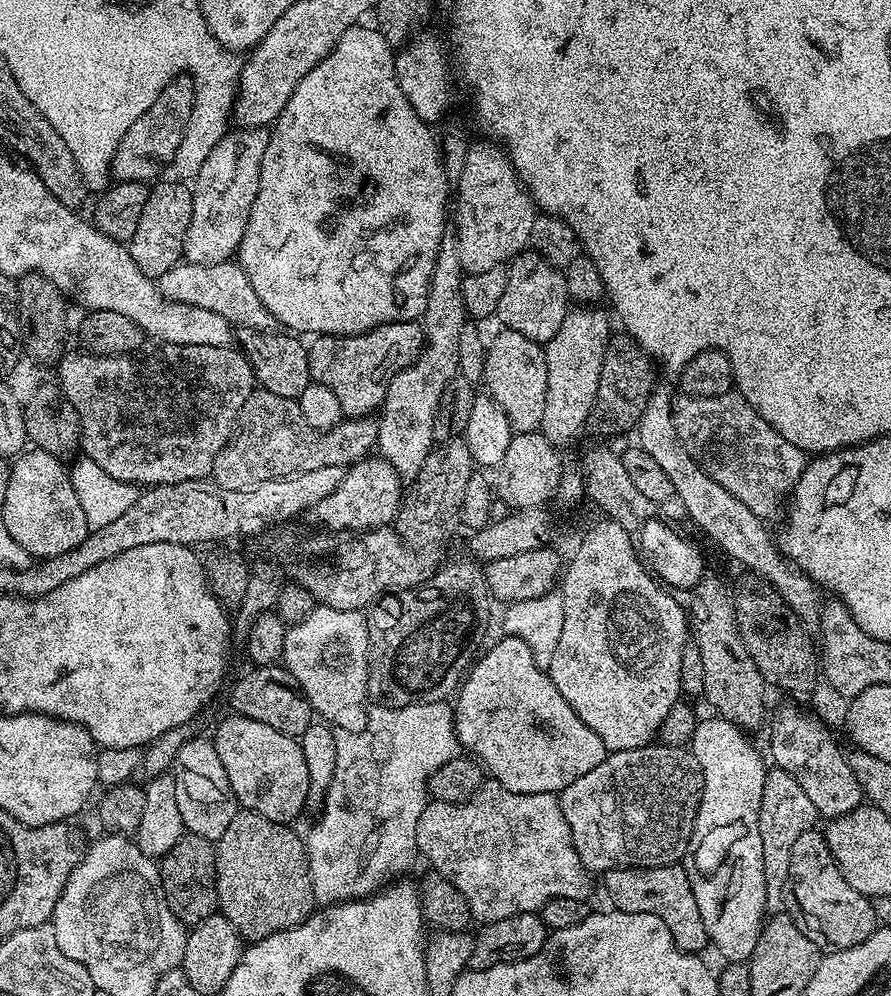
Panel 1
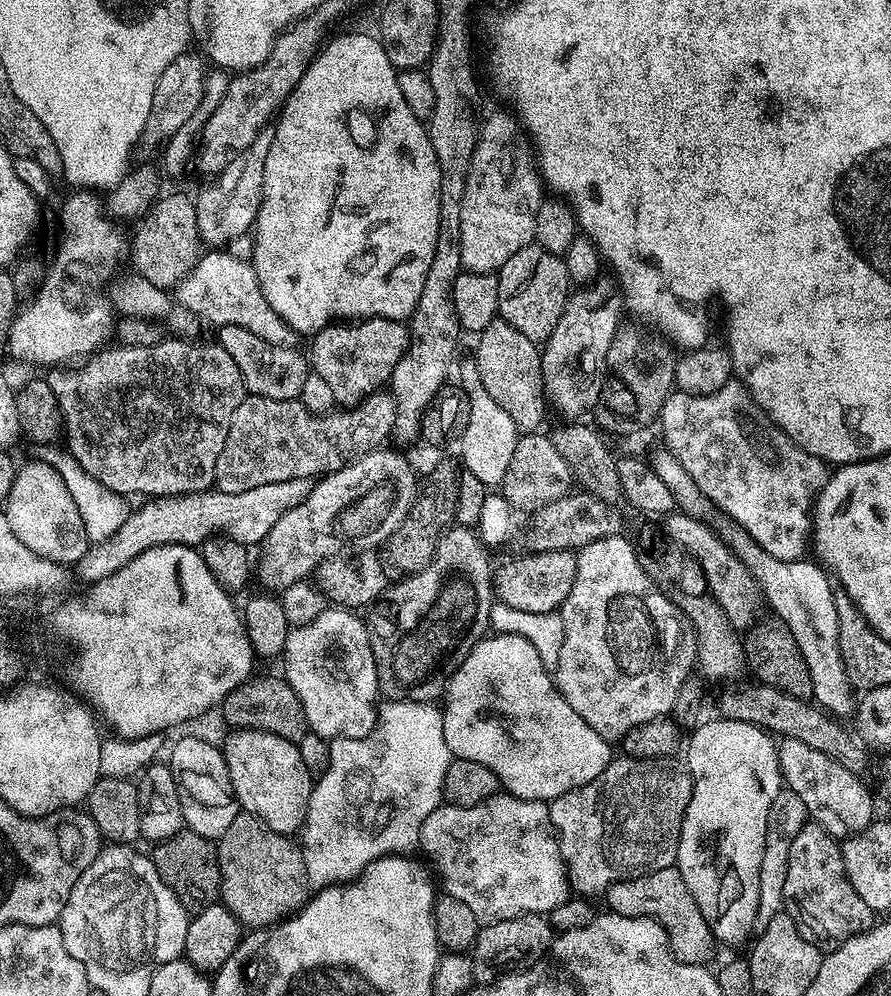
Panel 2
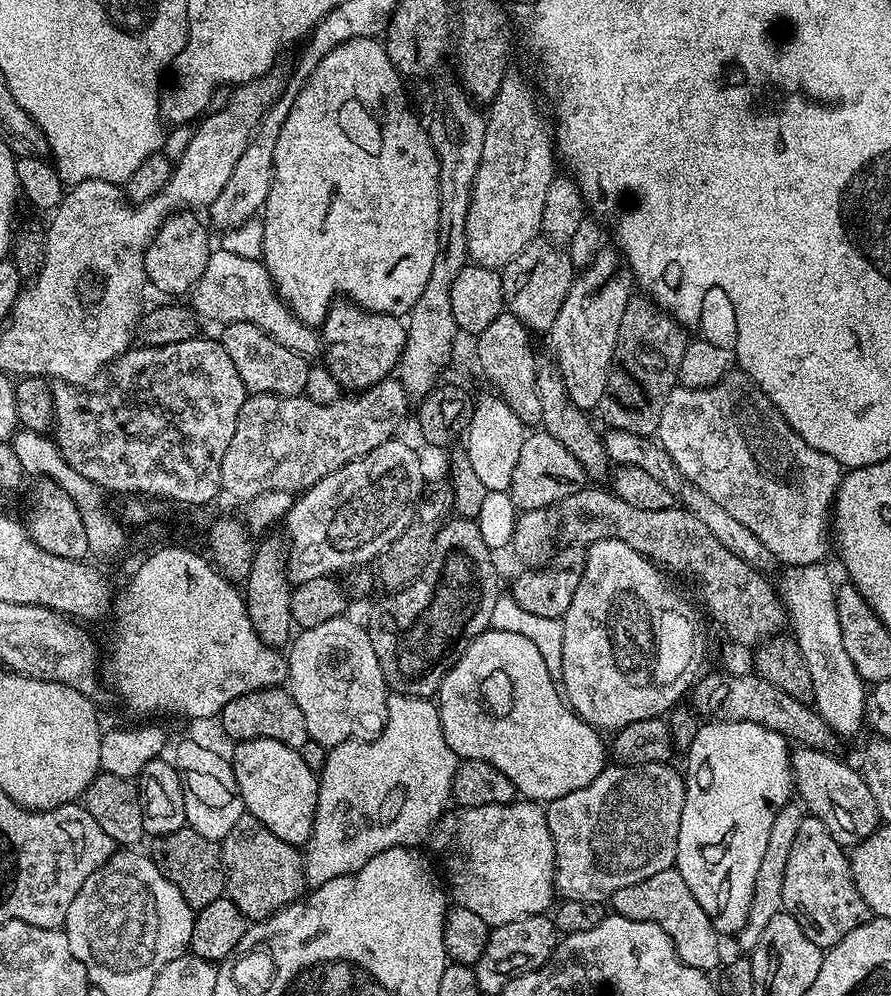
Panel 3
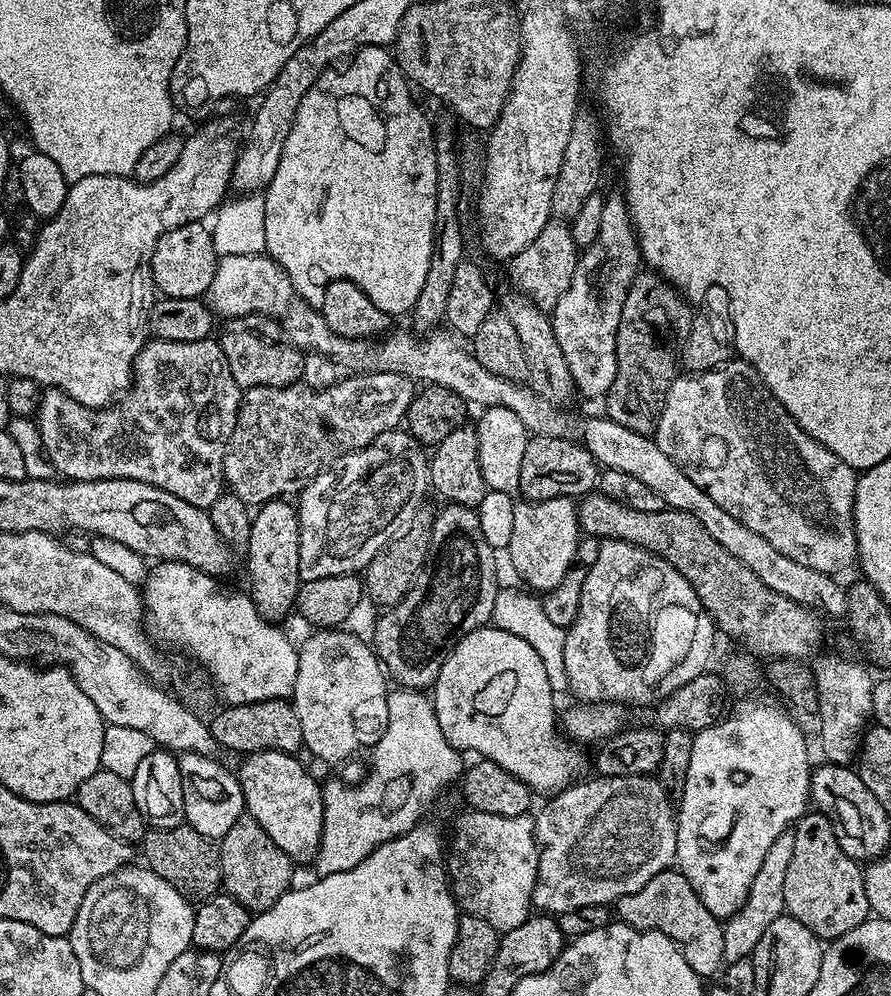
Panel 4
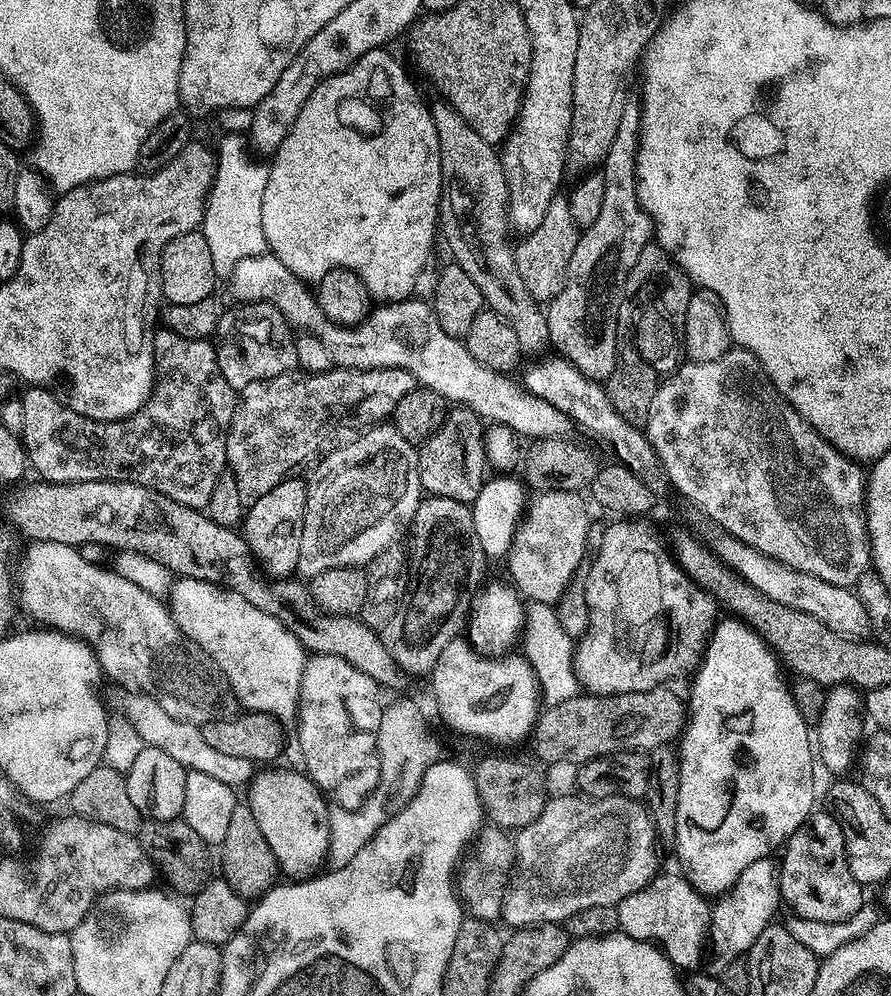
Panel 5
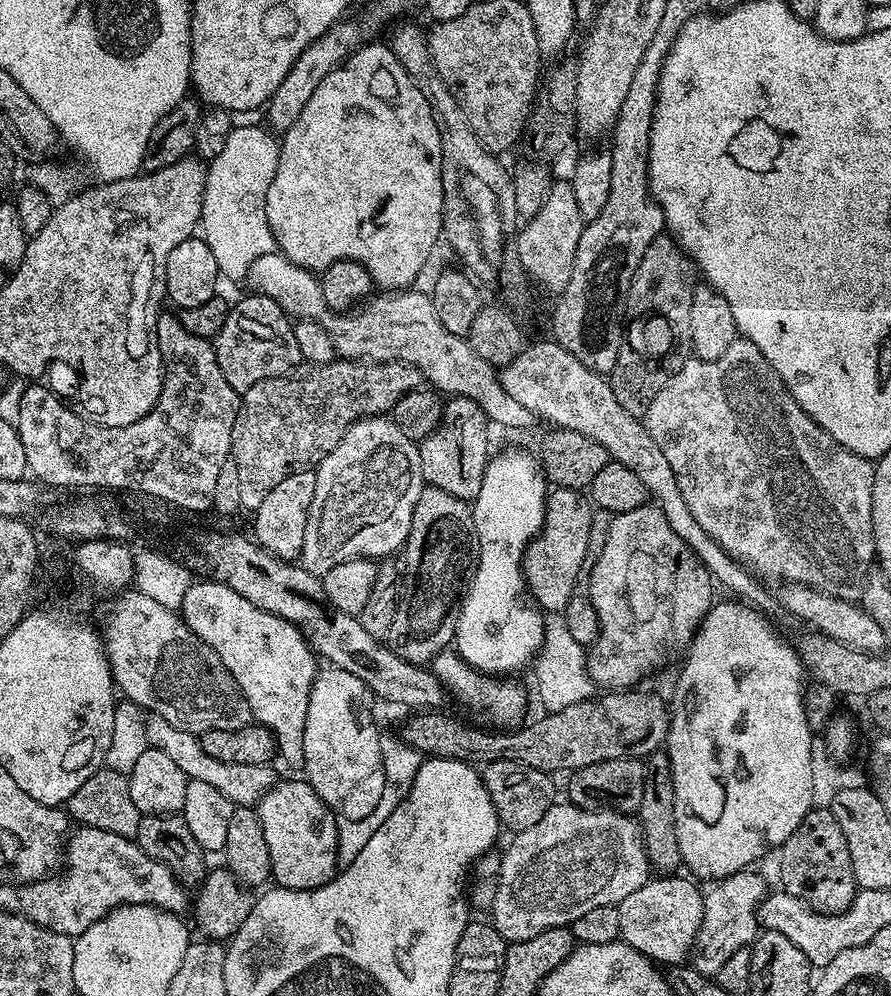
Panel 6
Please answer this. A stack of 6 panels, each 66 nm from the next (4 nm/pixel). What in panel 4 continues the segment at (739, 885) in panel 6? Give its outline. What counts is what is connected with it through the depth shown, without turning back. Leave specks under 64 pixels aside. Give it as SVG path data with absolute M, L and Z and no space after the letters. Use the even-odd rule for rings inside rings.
M791 830L778 834L766 850L766 858L762 858L762 866L758 866L758 874L754 874L754 882L750 882L750 890L744 904L738 911L723 921L722 950L724 951L725 965L751 957L753 950L762 939L762 934L774 918L785 915L784 887L786 886L786 870L790 866L790 858L794 854L794 834Z

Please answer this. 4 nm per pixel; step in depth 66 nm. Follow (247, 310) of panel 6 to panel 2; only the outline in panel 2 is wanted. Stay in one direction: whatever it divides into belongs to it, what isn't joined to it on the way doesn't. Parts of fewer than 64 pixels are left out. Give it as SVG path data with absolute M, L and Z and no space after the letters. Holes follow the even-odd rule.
M223 325L218 342L238 362L238 368L244 378L245 389L253 396L262 398L278 398L279 400L299 400L302 385L310 375L310 360L299 352L299 347L276 346L258 338L250 330L242 330L242 326Z

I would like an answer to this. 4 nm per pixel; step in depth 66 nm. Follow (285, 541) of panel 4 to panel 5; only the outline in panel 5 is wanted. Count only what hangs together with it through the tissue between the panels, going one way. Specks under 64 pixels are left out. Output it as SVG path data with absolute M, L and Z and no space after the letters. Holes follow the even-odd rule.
M293 478L283 480L278 486L274 486L274 490L266 490L262 498L253 500L247 505L242 535L265 577L288 578L299 569L300 539L307 497L308 489L305 481Z

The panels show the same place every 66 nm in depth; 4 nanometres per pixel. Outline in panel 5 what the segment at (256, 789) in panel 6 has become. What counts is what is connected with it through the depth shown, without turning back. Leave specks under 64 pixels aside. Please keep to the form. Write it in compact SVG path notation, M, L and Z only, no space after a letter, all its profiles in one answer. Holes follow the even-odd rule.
M139 690L128 691L132 692L126 693L121 698L119 711L124 719L130 722L130 726L138 730L138 734L143 738L147 747L163 750L165 754L170 754L170 758L174 758L174 762L178 762L189 772L210 774L218 778L218 782L226 782L234 790L239 789L239 784L247 785L251 781L254 775L254 765L249 760L214 750L214 746L210 746L210 742L202 738L201 725L182 722L166 714L166 710L162 710L162 706L153 696L146 696Z

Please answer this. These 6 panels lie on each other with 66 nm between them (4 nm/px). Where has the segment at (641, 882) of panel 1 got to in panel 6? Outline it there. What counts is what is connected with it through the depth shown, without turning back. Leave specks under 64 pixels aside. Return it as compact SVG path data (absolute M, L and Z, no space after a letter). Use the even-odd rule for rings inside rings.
M680 875L649 878L634 894L622 898L618 906L622 914L620 940L660 966L683 965L695 949L696 935L702 926L705 893L699 892L687 875Z

